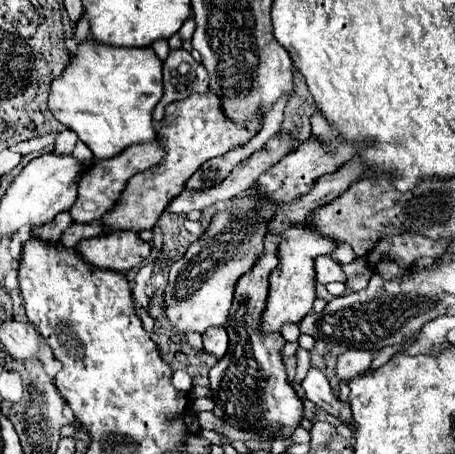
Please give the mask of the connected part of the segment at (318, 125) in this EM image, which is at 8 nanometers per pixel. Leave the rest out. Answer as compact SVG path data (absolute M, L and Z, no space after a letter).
M315 110L313 112L313 116L311 116L311 128L313 128L313 134L315 136L321 136L325 142L327 142L327 138L331 136L331 124L327 124L325 120L323 120L323 114L319 112L319 110Z

